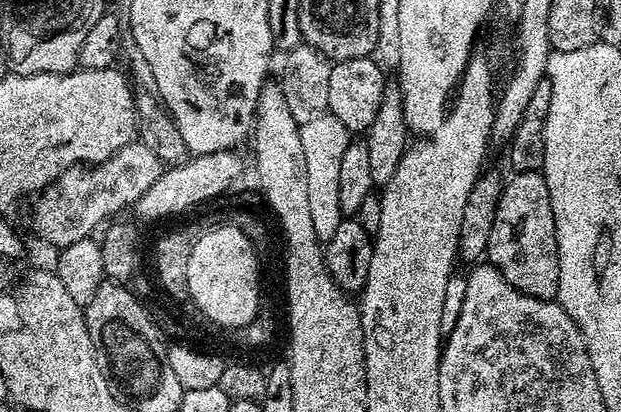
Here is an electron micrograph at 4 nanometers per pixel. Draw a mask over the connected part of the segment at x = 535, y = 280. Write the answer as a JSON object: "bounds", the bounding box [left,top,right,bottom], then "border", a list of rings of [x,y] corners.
{"bounds":[486,171,559,300],"border":[[[542,171],[515,172],[512,180],[503,186],[503,193],[497,202],[497,218],[493,218],[493,231],[489,234],[486,263],[494,266],[499,273],[519,292],[538,300],[555,300],[559,295],[559,251],[555,237],[553,210],[549,202],[549,186]]]}

